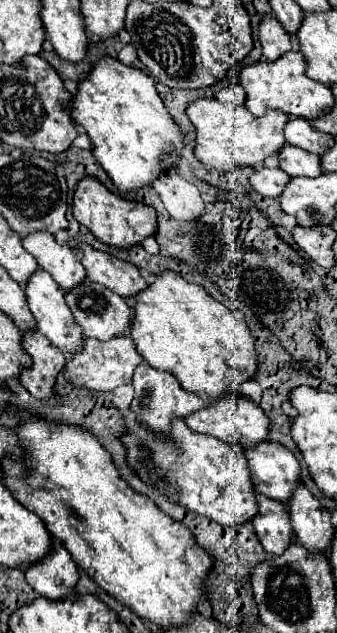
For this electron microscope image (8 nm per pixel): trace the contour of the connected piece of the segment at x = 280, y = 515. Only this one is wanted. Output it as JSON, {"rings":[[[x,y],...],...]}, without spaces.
{"rings":[[[254,492],[254,498],[258,504],[258,514],[252,518],[254,532],[268,554],[282,554],[292,538],[288,510],[280,502],[264,498],[258,492]]]}

